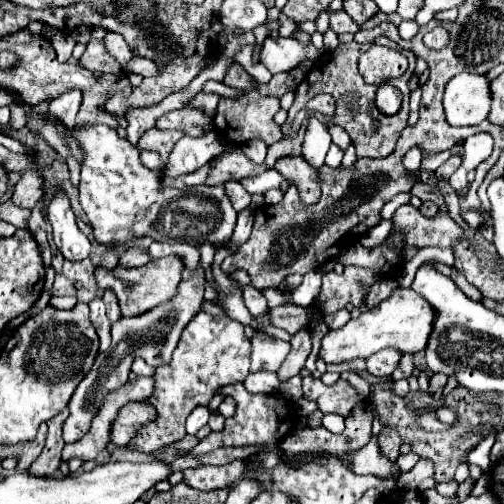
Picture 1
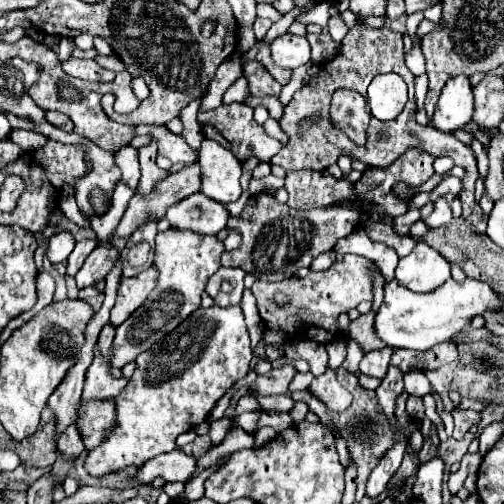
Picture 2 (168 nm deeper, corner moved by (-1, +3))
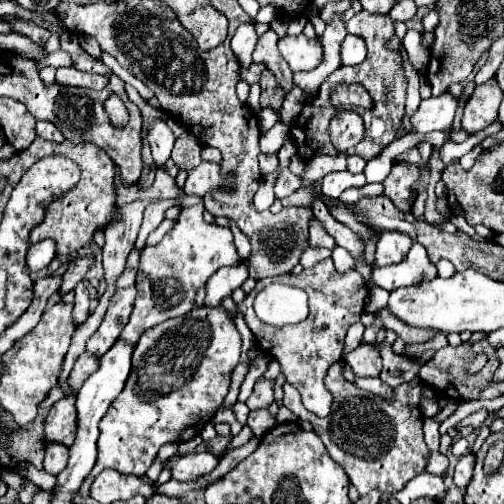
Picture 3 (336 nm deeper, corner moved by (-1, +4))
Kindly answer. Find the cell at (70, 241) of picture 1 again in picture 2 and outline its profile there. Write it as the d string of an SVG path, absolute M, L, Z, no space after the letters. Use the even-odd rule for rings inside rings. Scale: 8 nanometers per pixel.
M60 230L60 232L56 232L56 236L50 236L50 246L48 246L48 250L46 250L46 258L48 258L52 264L66 262L68 256L72 254L74 246L76 246L76 240L74 240L72 232Z

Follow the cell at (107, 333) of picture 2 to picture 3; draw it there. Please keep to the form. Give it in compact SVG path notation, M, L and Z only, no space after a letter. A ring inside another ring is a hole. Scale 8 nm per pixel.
M80 355L74 363L74 369L68 377L68 385L70 385L70 395L76 395L78 389L82 387L82 383L92 375L92 371L98 367L100 359L92 359L92 355Z

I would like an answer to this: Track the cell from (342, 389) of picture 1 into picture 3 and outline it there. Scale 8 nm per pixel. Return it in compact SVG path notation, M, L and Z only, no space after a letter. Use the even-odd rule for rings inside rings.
M334 363L324 377L324 387L332 393L332 411L328 417L320 419L308 413L298 391L290 383L284 383L282 405L288 407L298 419L312 423L314 433L326 445L332 461L336 461L346 471L352 485L360 491L362 497L372 489L378 489L380 497L394 495L412 477L426 469L430 457L422 433L422 413L418 409L422 397L422 381L416 377L414 381L396 387L390 399L384 399L346 381L342 377L342 369L342 363Z

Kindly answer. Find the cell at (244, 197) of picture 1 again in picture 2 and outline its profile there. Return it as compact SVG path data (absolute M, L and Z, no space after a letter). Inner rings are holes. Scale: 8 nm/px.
M204 138L200 146L200 164L204 168L204 184L200 192L222 204L240 198L242 164L230 150L222 148L216 140Z

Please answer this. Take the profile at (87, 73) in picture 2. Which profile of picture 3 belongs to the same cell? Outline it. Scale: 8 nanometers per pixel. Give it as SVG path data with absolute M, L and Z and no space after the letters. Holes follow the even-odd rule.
M60 67L56 73L56 83L68 85L68 87L86 87L86 89L102 89L108 85L108 77L104 75L92 75L76 71L74 67Z

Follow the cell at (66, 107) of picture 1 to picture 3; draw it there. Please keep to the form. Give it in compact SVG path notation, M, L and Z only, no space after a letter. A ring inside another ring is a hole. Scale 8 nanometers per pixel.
M38 121L36 123L36 135L42 137L42 139L48 139L48 141L54 141L54 143L64 141L64 137L60 135L60 131L52 123L48 123L48 121Z

